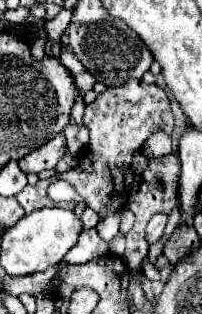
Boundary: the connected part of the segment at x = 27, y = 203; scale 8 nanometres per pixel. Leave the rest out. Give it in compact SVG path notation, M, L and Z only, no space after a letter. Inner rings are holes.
M43 179L39 181L37 185L27 185L21 193L17 193L17 201L21 203L21 207L25 209L25 213L33 213L37 209L43 209L43 207L55 207L55 205L63 205L63 209L75 209L75 203L57 203L53 199L49 199L47 195L47 187L49 187L51 181Z

